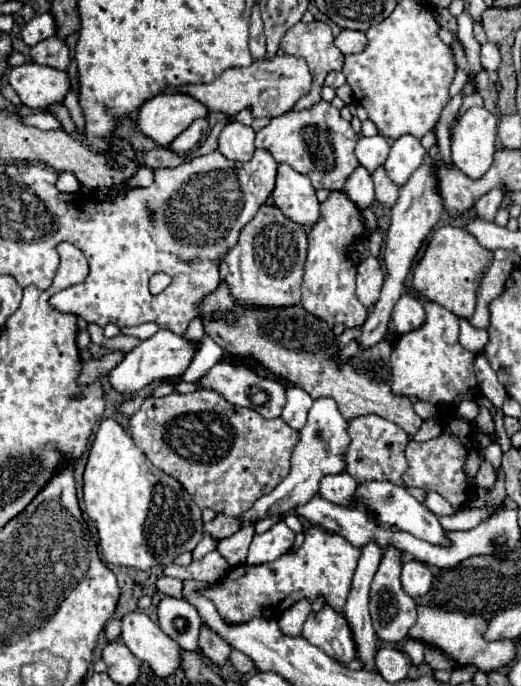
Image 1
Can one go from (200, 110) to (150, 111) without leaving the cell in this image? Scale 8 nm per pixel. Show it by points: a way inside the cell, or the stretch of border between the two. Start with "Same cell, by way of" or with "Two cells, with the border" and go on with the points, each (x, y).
Same cell, by way of (172, 116), (163, 107)

